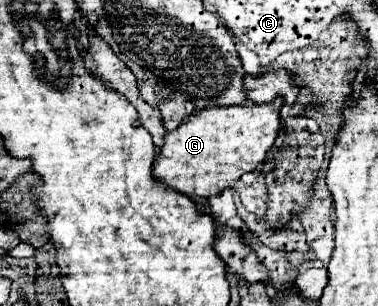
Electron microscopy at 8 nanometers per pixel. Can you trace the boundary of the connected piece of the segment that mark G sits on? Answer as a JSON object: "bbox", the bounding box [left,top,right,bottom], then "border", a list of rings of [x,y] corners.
{"bbox":[153,98,281,198],"border":[[[281,98],[269,104],[205,108],[193,112],[177,130],[165,134],[165,144],[153,162],[153,178],[191,198],[209,198],[231,188],[245,172],[253,172],[273,146],[281,120]]]}

